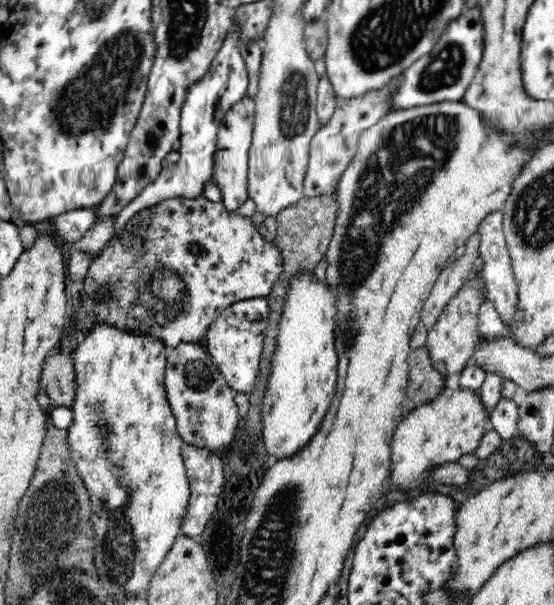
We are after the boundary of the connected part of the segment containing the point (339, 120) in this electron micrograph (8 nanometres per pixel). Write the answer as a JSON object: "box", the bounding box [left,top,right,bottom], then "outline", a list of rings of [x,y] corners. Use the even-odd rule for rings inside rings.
{"box":[302,73,402,197],"outline":[[[402,73],[390,78],[380,89],[371,89],[354,97],[336,97],[333,116],[317,129],[310,142],[309,160],[302,182],[304,197],[318,197],[337,189],[343,172],[357,152],[360,134],[392,111],[393,98],[399,92],[401,82]]]}

